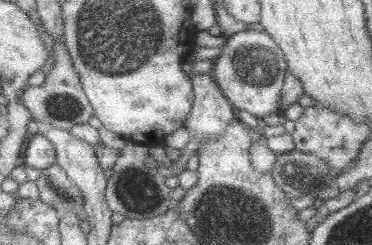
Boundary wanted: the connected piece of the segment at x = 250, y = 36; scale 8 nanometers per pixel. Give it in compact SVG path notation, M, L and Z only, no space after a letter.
M244 30L228 38L212 71L237 111L246 110L264 118L283 114L283 90L290 70L288 55L272 35L267 31Z

